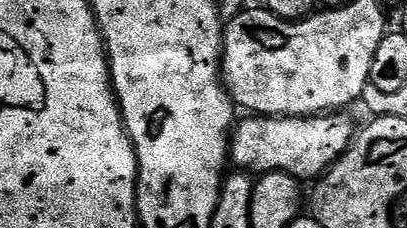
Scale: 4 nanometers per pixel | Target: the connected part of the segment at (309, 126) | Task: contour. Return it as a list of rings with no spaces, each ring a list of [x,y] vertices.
[[[320,114],[318,116],[260,116],[252,115],[251,120],[240,119],[234,129],[229,160],[236,169],[246,170],[251,174],[267,172],[287,172],[291,176],[305,178],[305,176],[322,177],[323,173],[347,151],[357,131],[356,125],[351,125],[343,114]]]

